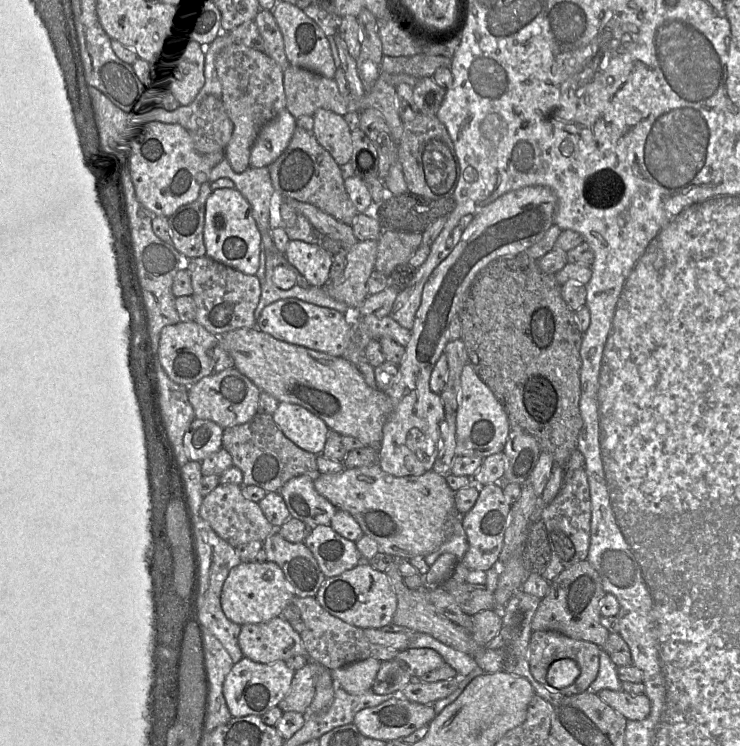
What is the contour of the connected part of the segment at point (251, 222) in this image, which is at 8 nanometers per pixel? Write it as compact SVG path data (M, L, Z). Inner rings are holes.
M235 187L214 190L208 197L203 239L206 256L243 273L257 273L260 267L262 236L249 202Z

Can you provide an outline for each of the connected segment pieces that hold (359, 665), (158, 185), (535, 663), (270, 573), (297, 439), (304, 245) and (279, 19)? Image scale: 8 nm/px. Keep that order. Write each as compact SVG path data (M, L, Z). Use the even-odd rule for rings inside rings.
M369 658L335 669L331 675L336 685L347 693L360 695L371 691L380 665L381 661Z
M148 122L148 123L141 125L131 134L131 136L129 137L126 143L125 153L124 153L125 169L133 184L134 191L135 191L136 197L138 198L139 202L147 210L149 210L154 216L165 216L165 217L171 216L181 206L184 206L196 200L197 197L199 196L201 186L205 182L208 182L209 180L210 171L219 161L221 161L224 158L225 158L224 153L214 153L210 155L204 155L198 152L194 146L191 136L189 135L188 131L183 126L179 124L156 124L154 122Z
M534 631L531 633L527 649L527 660L531 674L540 684L551 693L560 693L568 697L589 690L591 683L596 679L599 672L599 656L601 650L601 647L592 642L572 639L556 631ZM565 658L572 659L578 664L580 675L570 686L557 689L547 682L548 669L554 661Z
M241 562L232 568L223 584L220 602L226 617L237 624L264 623L281 615L295 595L282 569L274 562Z
M279 402L272 416L284 435L298 447L322 454L330 430L322 419L303 406L288 402Z
M290 240L285 258L313 287L322 287L329 282L333 256L320 244Z
M277 1L271 12L283 36L285 53L290 64L334 79L337 67L334 63L328 37L321 27L302 9L285 1Z

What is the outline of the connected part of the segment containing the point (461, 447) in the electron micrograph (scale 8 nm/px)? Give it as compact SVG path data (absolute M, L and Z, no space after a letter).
M466 364L461 373L461 400L456 410L456 456L485 458L503 452L510 430L504 407L473 367Z

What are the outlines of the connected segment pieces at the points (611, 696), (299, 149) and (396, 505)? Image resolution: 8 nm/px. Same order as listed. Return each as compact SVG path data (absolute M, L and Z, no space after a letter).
M603 689L598 696L627 720L641 721L651 712L650 699L643 694L630 694L625 691Z
M297 126L287 148L268 170L273 187L283 198L312 204L346 224L356 217L358 211L347 194L340 166L312 132Z
M378 463L369 466L345 468L339 473L314 476L316 491L327 498L337 509L352 515L364 534L374 539L381 552L395 558L425 557L440 547L451 534L452 518L457 512L455 492L448 486L446 476L430 470L421 475L396 477L382 470Z

